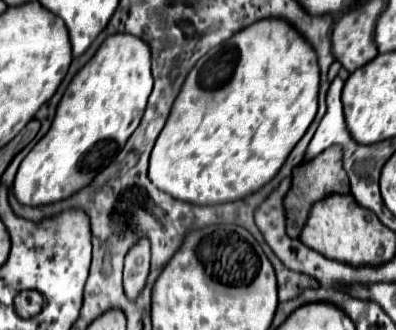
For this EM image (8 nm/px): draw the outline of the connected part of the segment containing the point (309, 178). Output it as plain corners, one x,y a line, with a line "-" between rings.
338,144
326,148
324,152
320,152
316,158
312,160
304,160
302,164
298,164
292,170
292,188
288,190
288,194
284,196
284,214
286,214
286,234
292,238
300,236
300,230
306,222
308,210
312,206
312,202
318,202
320,198
328,196
328,192
350,192
348,186
348,176
346,170
342,168
342,148

